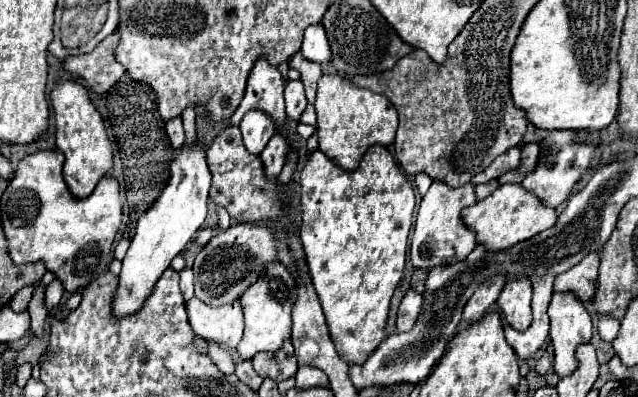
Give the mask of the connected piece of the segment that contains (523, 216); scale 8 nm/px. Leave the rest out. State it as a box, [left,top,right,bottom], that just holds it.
[462,184,558,250]

